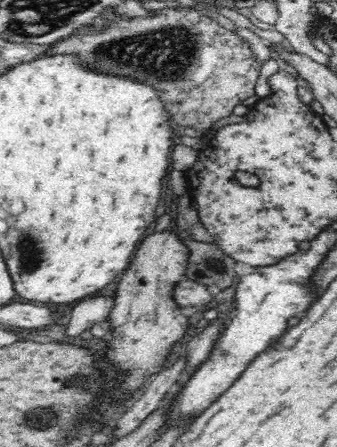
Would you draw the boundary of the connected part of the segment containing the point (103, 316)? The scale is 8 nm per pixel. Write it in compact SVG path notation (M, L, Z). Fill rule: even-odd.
M95 296L91 300L76 302L67 310L71 314L66 333L69 336L79 336L83 330L91 328L93 324L104 322L109 318L115 300L111 296Z

